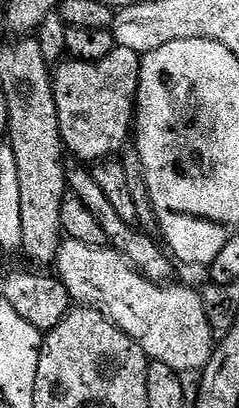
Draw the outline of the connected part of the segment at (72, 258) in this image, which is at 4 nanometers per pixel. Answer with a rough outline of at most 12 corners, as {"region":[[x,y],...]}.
{"region":[[66,238],[73,301],[179,373],[209,363],[200,290],[153,283],[109,245]]}

